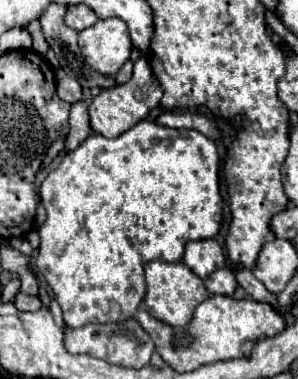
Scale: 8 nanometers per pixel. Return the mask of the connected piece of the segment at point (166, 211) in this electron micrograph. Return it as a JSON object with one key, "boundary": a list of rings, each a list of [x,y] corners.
{"boundary":[[[149,119],[139,121],[135,127],[125,131],[123,135],[109,139],[103,135],[91,135],[87,137],[75,151],[67,153],[63,161],[59,163],[57,169],[53,169],[47,179],[41,185],[41,201],[47,209],[47,219],[43,227],[39,229],[41,237],[41,247],[39,247],[39,257],[37,257],[37,267],[43,273],[45,281],[53,289],[61,309],[63,309],[63,319],[67,327],[77,329],[89,323],[121,323],[131,317],[135,317],[143,297],[145,297],[145,275],[143,275],[143,265],[149,261],[181,261],[185,253],[185,243],[195,241],[195,239],[211,239],[219,233],[221,223],[223,223],[223,197],[219,191],[219,151],[213,139],[205,137],[203,133],[195,129],[171,129],[157,125]]]}

